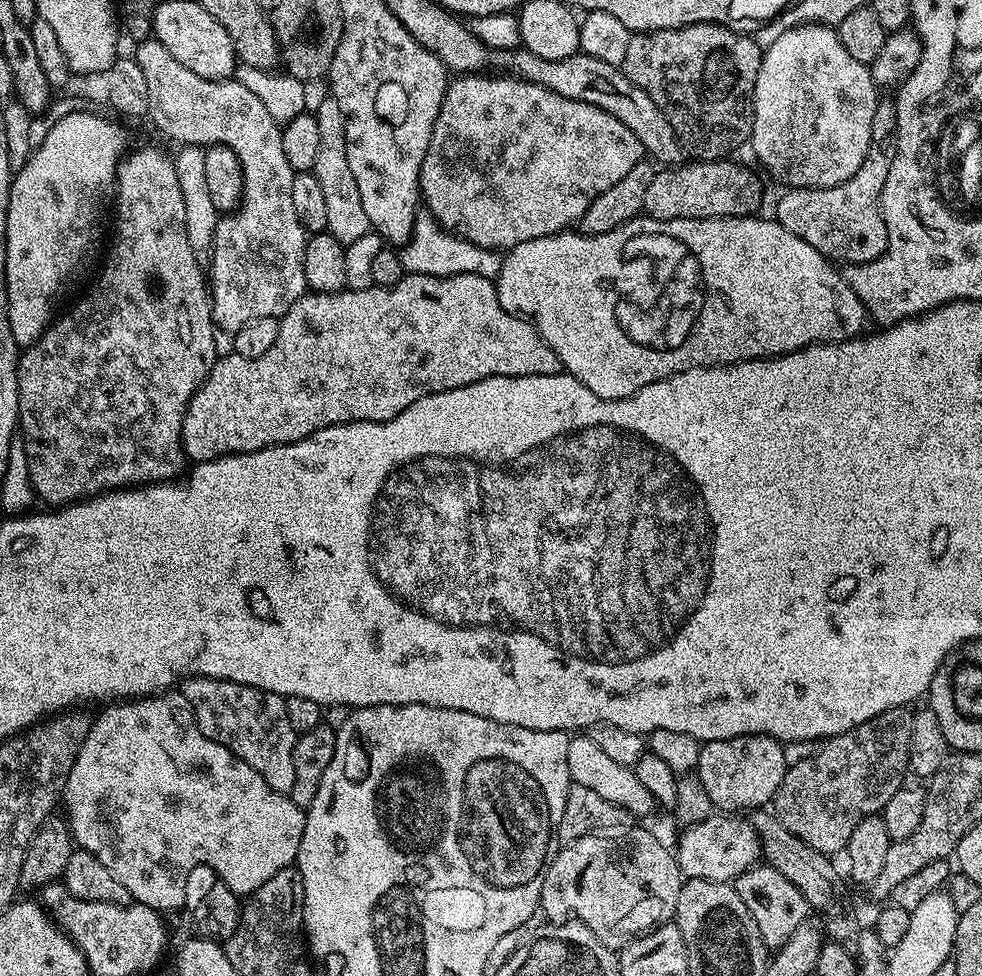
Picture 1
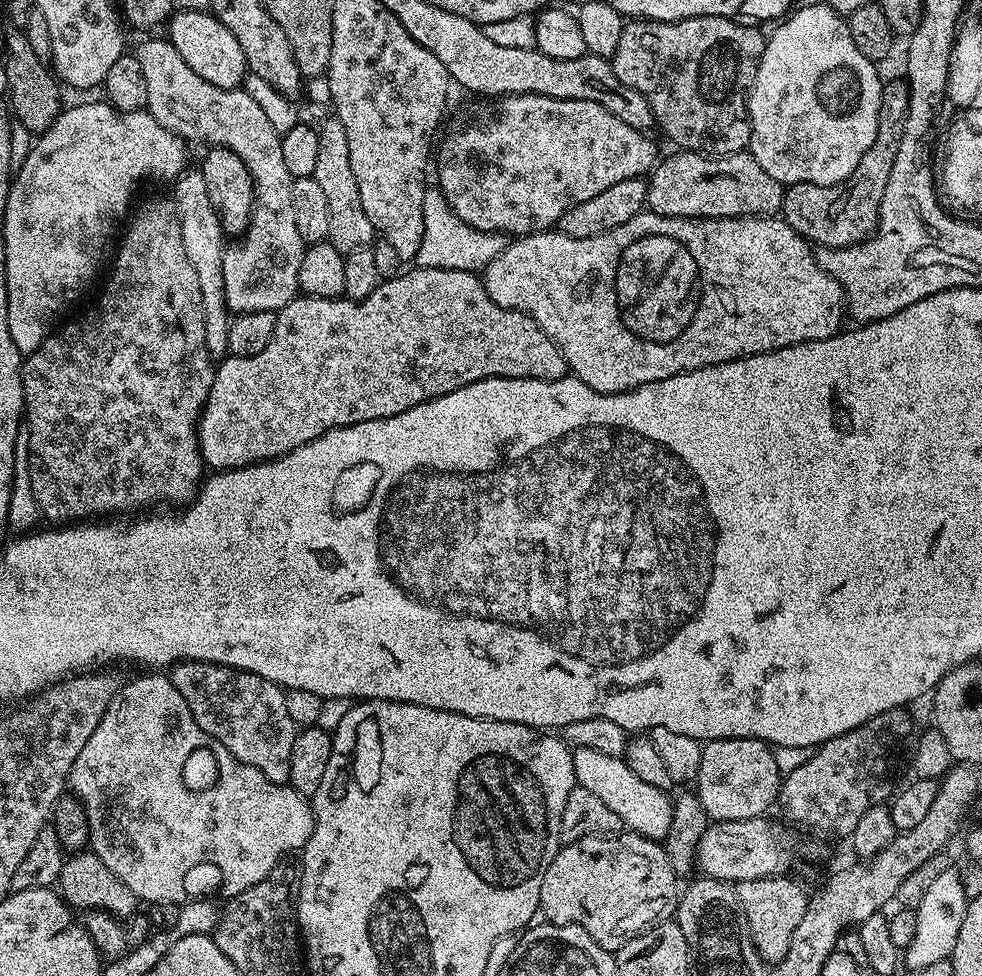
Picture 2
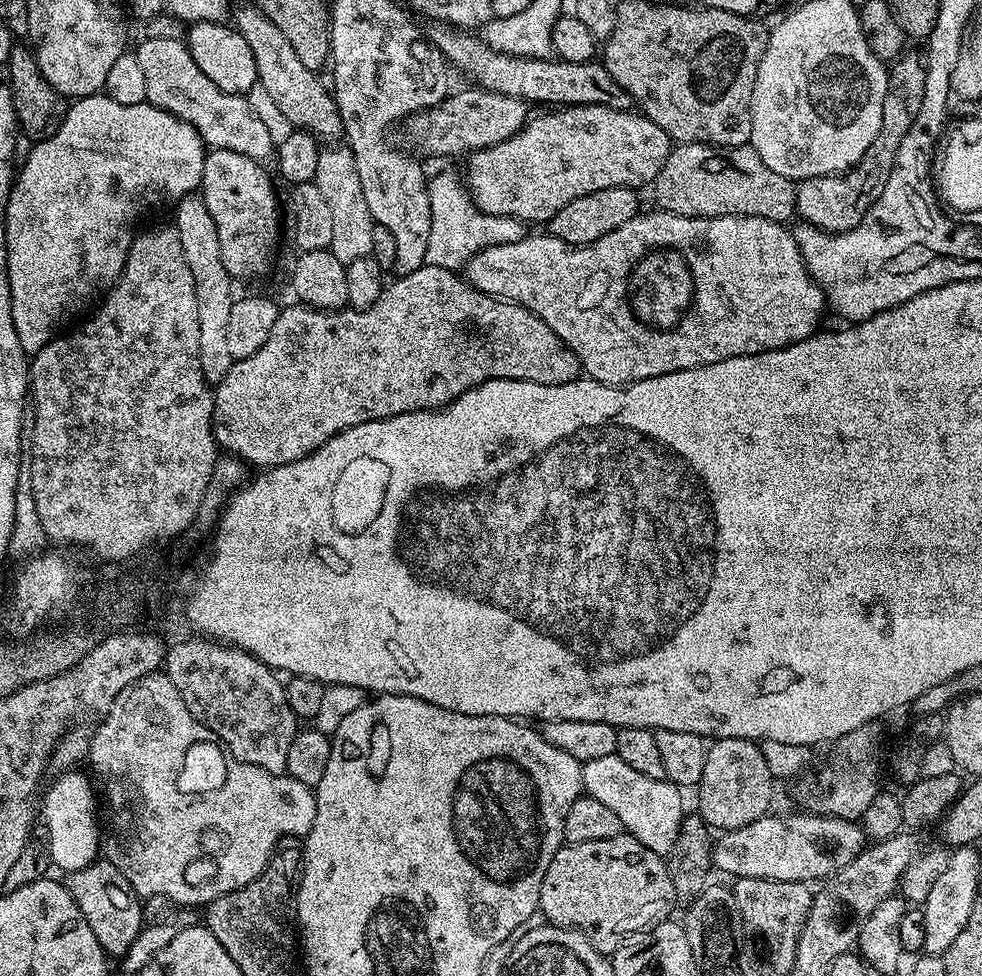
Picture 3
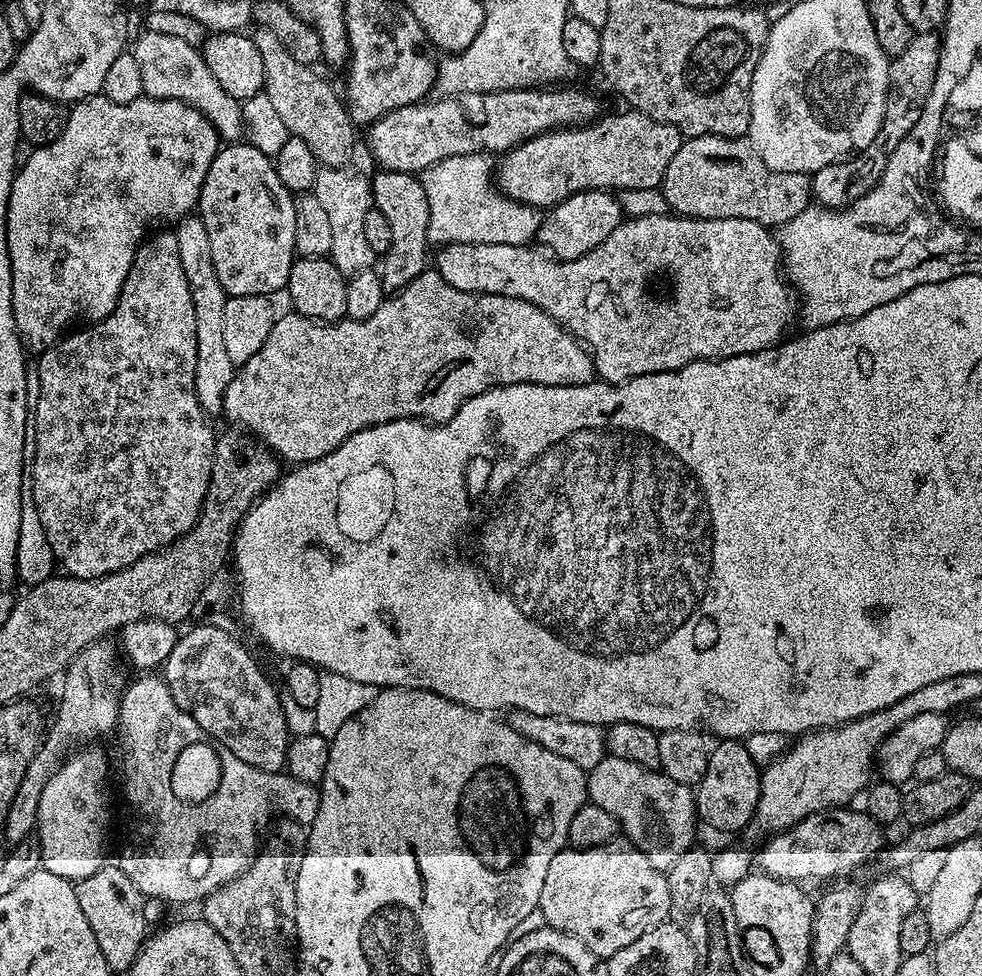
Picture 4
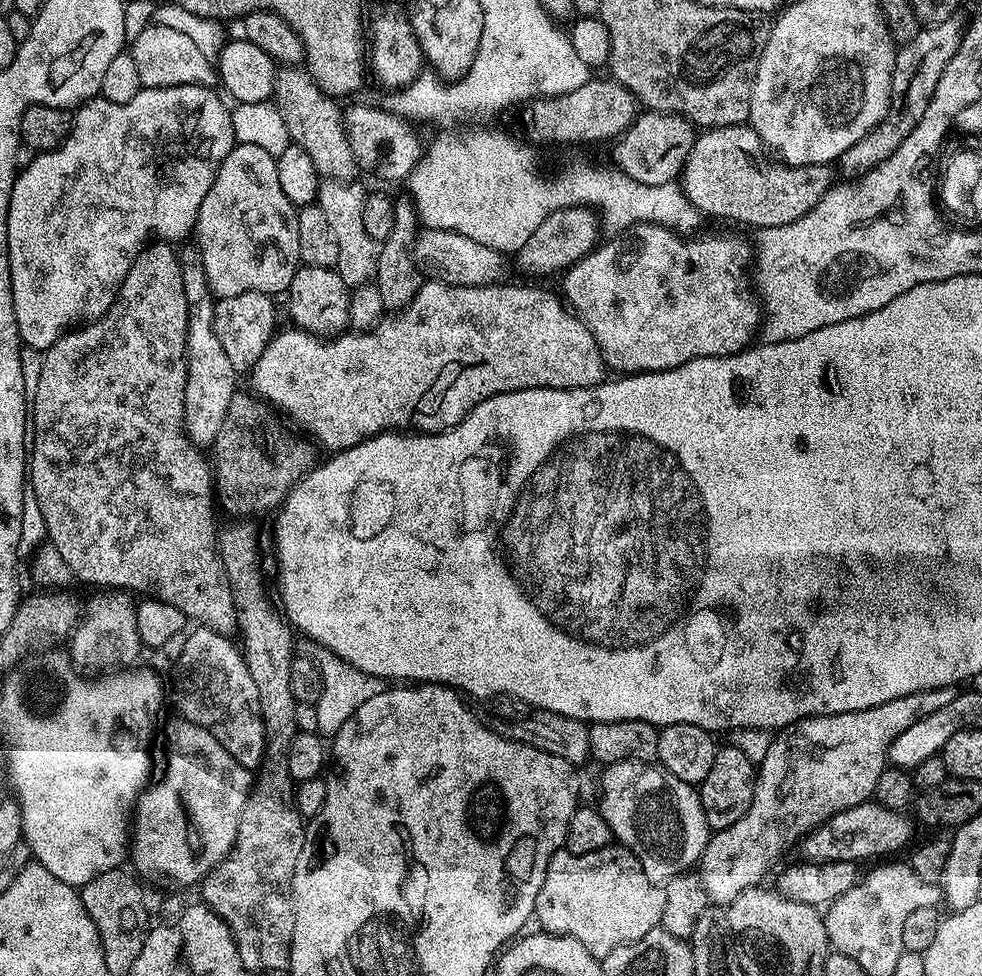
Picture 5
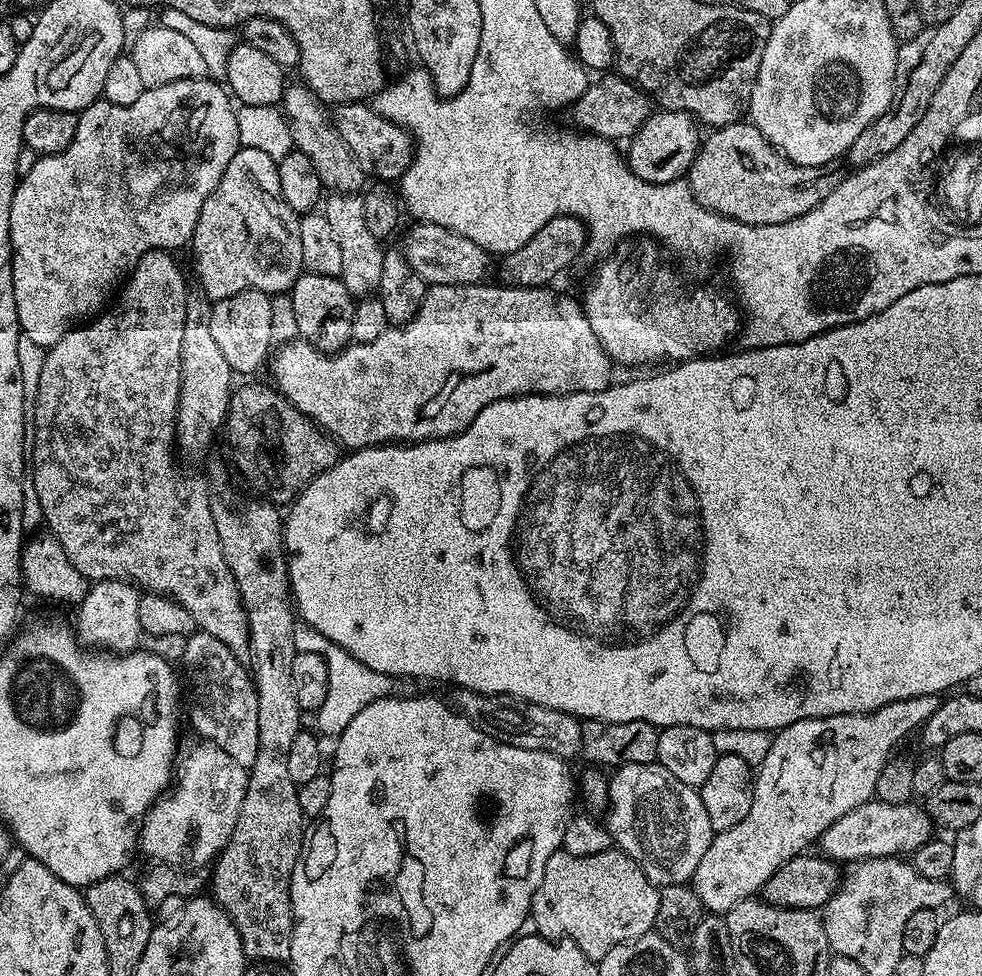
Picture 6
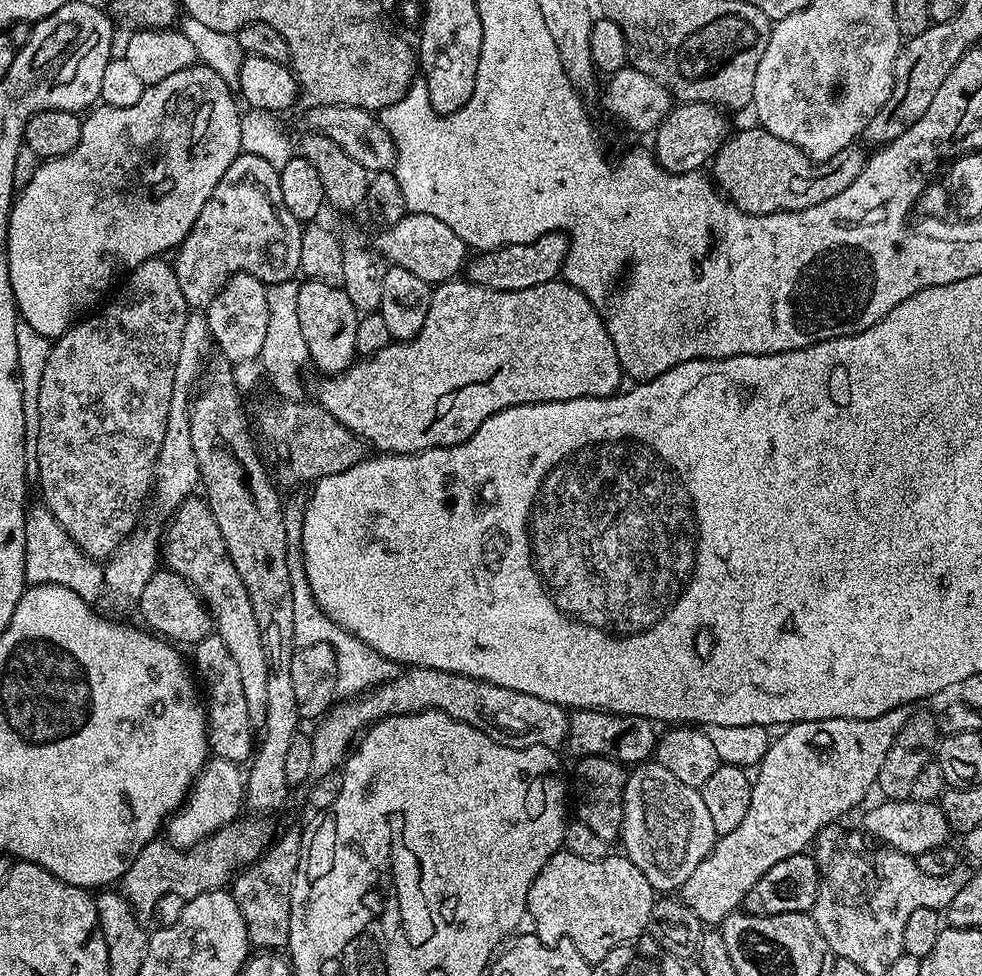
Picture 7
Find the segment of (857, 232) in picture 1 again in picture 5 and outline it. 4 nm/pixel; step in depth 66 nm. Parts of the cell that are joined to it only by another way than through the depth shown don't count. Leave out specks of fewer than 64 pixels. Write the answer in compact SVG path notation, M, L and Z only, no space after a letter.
M955 15L946 22L921 27L918 38L897 51L892 71L892 101L888 103L888 112L876 131L868 132L861 140L854 142L850 150L840 155L838 176L841 181L855 182L861 176L870 174L870 170L882 166L882 162L886 162L886 158L890 158L890 154L894 154L894 150L898 150L898 146L910 138L910 130L922 122L922 114L926 114L926 106L930 106L930 98L934 98L934 90L938 90L938 78L942 78L942 70L946 70L946 66L950 66L950 58L958 54L962 35L960 19L959 15Z

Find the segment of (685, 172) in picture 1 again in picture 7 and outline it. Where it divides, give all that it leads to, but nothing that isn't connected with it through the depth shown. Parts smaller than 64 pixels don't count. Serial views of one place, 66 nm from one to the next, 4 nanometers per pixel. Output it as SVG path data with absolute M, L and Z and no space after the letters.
M753 126L735 132L717 148L710 164L711 175L717 189L727 199L743 212L755 216L797 212L818 206L818 202L826 202L834 198L834 194L842 194L842 190L846 190L846 186L850 186L850 182L854 182L864 169L866 152L860 146L844 148L825 160L812 160L798 146L782 142L782 138L774 138L774 134L762 127Z

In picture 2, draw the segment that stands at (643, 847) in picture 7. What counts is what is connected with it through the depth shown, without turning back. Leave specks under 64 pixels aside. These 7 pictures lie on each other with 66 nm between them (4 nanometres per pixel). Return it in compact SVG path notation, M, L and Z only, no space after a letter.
M577 748L573 751L572 761L577 785L591 790L604 805L610 806L610 810L622 818L627 831L637 832L639 836L651 840L663 842L666 839L672 821L674 800L671 795L668 797L669 793L665 789L642 782L642 778L637 778L634 770L626 766L623 758L602 754L599 750Z

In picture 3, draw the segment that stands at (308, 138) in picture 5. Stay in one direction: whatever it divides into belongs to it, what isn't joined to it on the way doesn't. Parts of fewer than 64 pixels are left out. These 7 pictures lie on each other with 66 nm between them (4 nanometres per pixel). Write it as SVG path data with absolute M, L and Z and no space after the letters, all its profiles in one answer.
M255 6L249 8L237 7L234 12L234 27L254 53L256 78L261 89L269 92L275 104L282 109L282 114L290 118L293 129L303 130L316 137L321 142L336 142L344 135L344 123L336 105L336 98L319 79L317 73L306 70L290 46L290 41L282 35L282 30L262 14L262 10Z

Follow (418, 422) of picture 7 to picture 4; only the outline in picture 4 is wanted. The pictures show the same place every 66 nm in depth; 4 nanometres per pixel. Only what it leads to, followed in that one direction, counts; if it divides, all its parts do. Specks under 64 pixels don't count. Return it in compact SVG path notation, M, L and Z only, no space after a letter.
M426 270L422 274L418 274L418 278L411 280L401 292L385 298L382 306L378 306L378 310L374 310L374 314L370 314L370 318L365 320L345 318L335 322L321 322L311 320L308 316L301 316L295 310L288 310L285 316L284 313L277 315L274 326L270 330L270 338L266 338L266 342L262 342L262 350L258 350L258 354L254 354L254 358L250 358L245 364L239 365L232 376L230 386L226 386L222 416L223 419L226 418L232 423L229 425L239 426L245 433L255 436L263 447L275 453L281 461L289 460L289 465L299 466L330 454L335 448L342 446L342 442L346 442L346 438L391 420L423 420L442 424L449 420L470 398L481 396L491 388L501 388L503 384L582 386L593 383L595 376L596 368L592 365L591 351L538 306L534 306L522 298L454 290L454 286L446 283L440 272Z

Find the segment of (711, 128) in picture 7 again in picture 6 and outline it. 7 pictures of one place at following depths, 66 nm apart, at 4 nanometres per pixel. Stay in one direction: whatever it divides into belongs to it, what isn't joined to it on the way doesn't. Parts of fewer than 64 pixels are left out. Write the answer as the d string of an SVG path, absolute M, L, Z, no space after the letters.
M653 111L646 123L636 131L627 145L626 159L632 173L646 182L665 184L684 180L692 169L694 158L702 143L702 128L688 112Z

